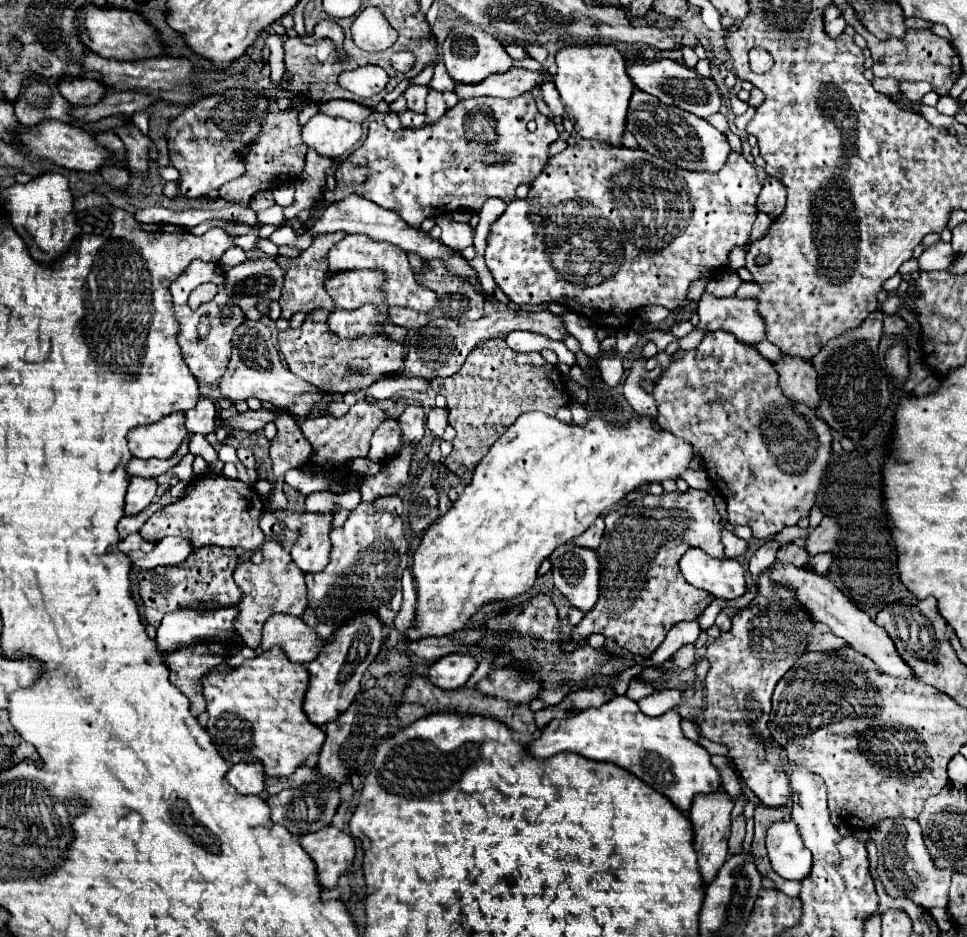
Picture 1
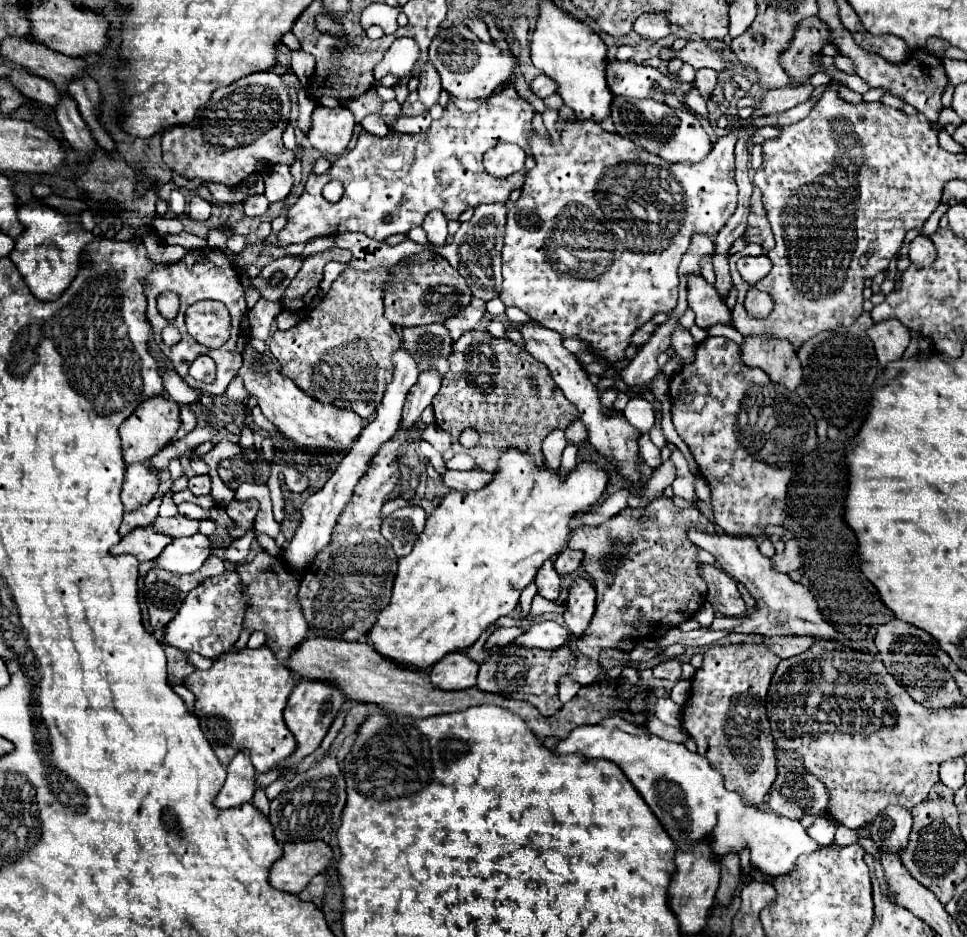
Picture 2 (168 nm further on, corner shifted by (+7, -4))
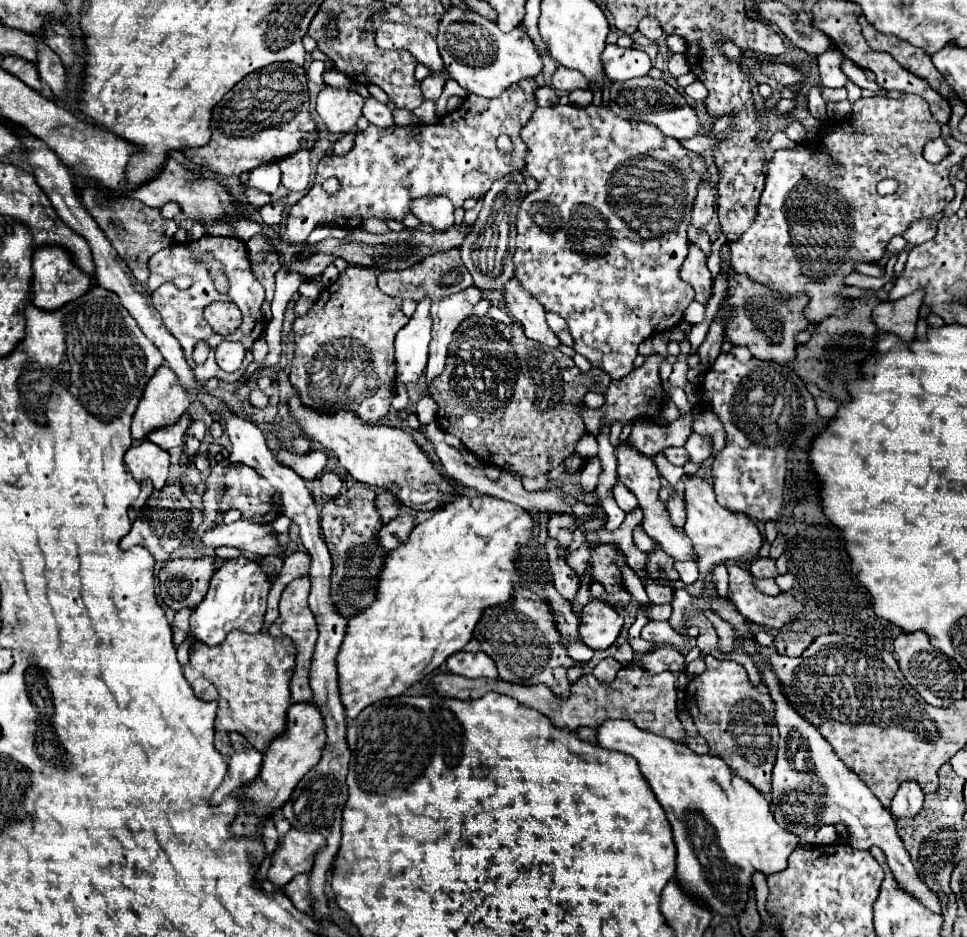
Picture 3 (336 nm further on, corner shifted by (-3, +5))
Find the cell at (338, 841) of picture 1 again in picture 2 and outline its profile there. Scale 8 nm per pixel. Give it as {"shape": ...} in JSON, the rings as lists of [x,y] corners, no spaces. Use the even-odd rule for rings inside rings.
{"shape":[[[322,840],[288,842],[282,858],[272,864],[268,882],[284,892],[300,892],[316,874],[324,872],[332,860],[332,848]]]}

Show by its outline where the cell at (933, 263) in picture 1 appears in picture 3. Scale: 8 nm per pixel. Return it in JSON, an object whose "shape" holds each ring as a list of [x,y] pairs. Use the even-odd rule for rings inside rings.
{"shape":[[[940,215],[932,217],[932,219],[920,219],[910,223],[910,227],[906,229],[906,233],[902,235],[910,245],[922,245],[930,239],[934,239],[936,233],[936,221],[940,219]]]}

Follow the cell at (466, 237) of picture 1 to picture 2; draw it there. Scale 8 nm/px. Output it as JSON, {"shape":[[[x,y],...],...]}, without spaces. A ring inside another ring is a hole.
{"shape":[[[440,210],[428,212],[424,222],[422,222],[422,228],[424,228],[424,232],[428,234],[428,240],[434,246],[444,246],[446,244],[446,236],[448,236],[446,218],[444,218],[444,214],[440,214]]]}

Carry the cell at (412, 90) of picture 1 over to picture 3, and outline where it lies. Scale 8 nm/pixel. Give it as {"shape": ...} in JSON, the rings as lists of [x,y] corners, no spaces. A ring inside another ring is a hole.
{"shape":[[[428,75],[428,77],[420,83],[424,99],[426,99],[426,101],[438,101],[444,83],[446,83],[446,77],[444,77],[444,75]]]}

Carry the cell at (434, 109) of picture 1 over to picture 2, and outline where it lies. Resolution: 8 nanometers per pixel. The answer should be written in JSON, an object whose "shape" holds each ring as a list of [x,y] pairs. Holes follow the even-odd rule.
{"shape":[[[426,62],[422,64],[420,68],[420,86],[418,86],[418,96],[420,100],[426,104],[426,108],[432,108],[436,102],[438,102],[438,96],[440,96],[440,76],[436,72],[436,68]]]}

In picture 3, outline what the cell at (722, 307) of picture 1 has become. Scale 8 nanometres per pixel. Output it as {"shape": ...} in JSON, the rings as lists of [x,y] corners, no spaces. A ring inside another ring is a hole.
{"shape":[[[690,245],[690,253],[682,265],[682,279],[694,287],[696,301],[708,305],[712,297],[712,273],[706,267],[704,253],[696,245]]]}

